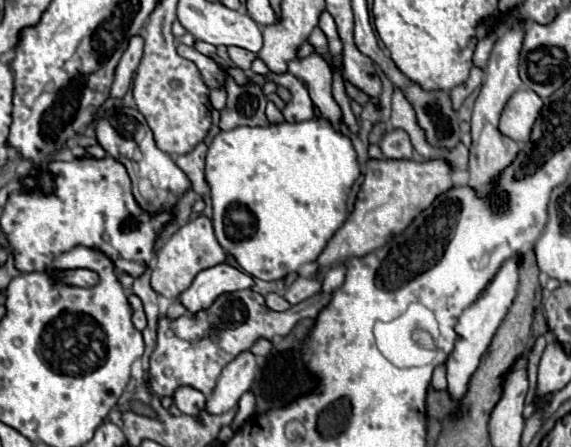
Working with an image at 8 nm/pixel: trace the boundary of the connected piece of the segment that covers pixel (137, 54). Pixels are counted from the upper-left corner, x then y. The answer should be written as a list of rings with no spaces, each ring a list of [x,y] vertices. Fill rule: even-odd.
[[[134,35],[114,71],[114,83],[112,83],[112,91],[110,95],[112,97],[124,97],[130,83],[132,83],[132,75],[142,59],[142,49],[144,49],[144,39],[142,35]]]

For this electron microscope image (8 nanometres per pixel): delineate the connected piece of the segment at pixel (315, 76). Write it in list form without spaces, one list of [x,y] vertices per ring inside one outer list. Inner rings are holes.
[[[312,53],[302,61],[290,61],[288,71],[302,79],[308,85],[308,93],[312,103],[320,109],[320,117],[328,121],[336,131],[342,127],[342,109],[332,97],[332,69],[330,65],[320,59],[320,55]]]

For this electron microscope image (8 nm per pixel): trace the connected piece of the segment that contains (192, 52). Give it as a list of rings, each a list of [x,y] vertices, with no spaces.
[[[178,45],[178,53],[190,61],[196,63],[196,67],[200,69],[202,73],[202,79],[204,83],[210,87],[210,89],[218,89],[218,87],[224,87],[226,83],[226,71],[208,55],[202,55],[198,53],[194,47],[186,47],[186,45]]]

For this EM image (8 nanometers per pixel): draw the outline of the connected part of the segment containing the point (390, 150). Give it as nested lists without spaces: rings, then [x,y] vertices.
[[[400,129],[386,131],[380,141],[380,149],[382,149],[384,157],[388,157],[388,159],[410,159],[414,153],[408,133],[400,131]]]

